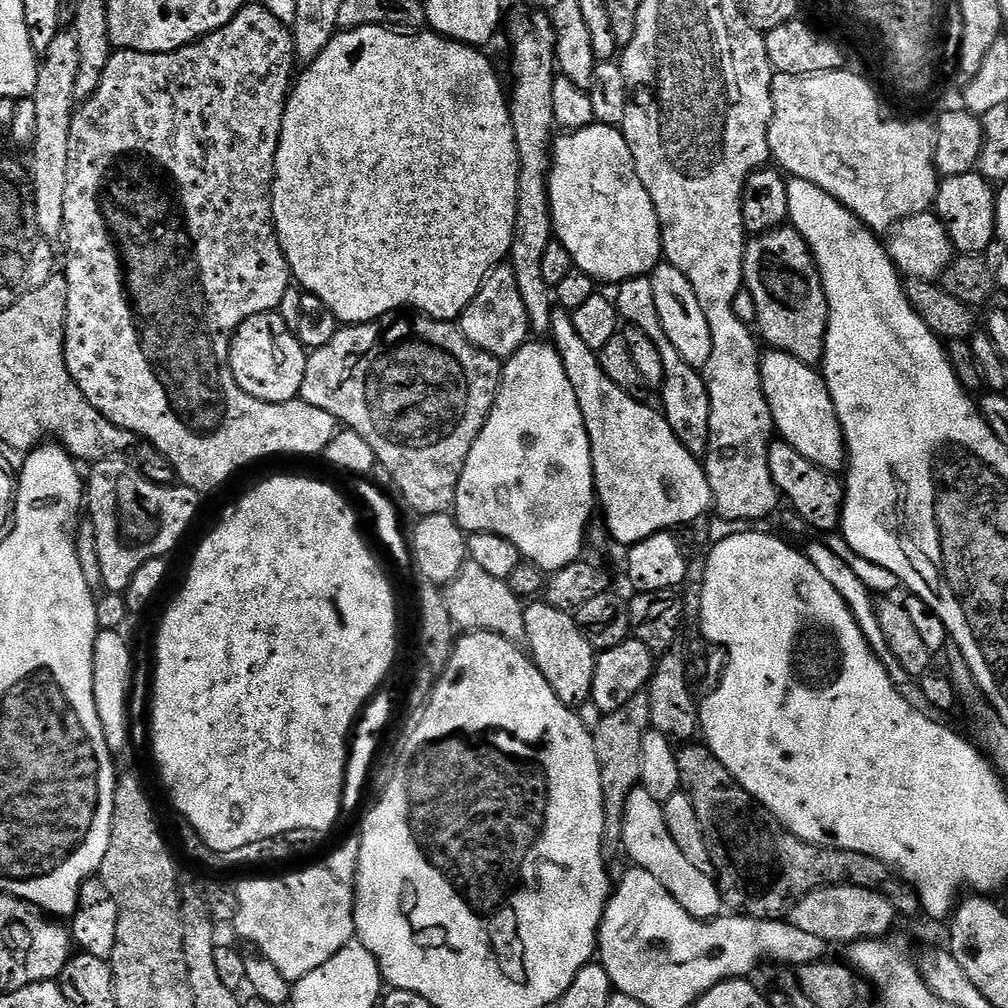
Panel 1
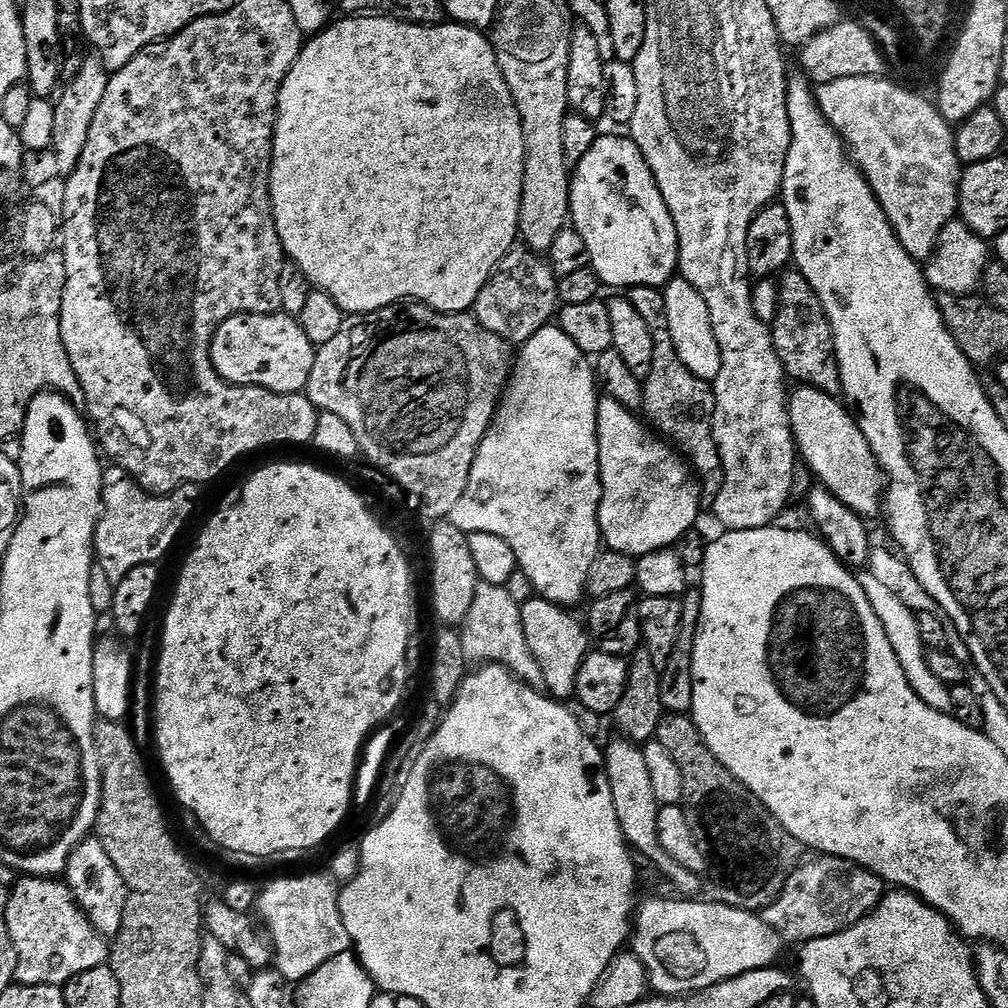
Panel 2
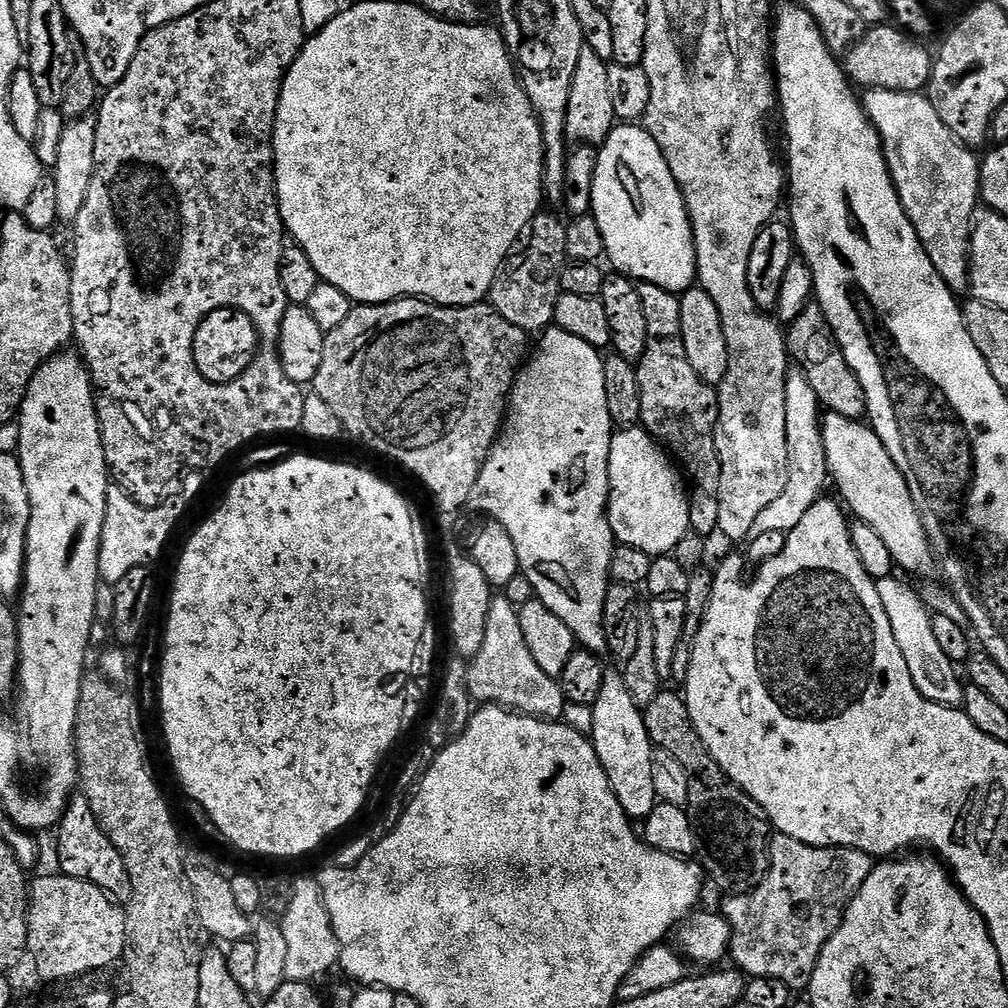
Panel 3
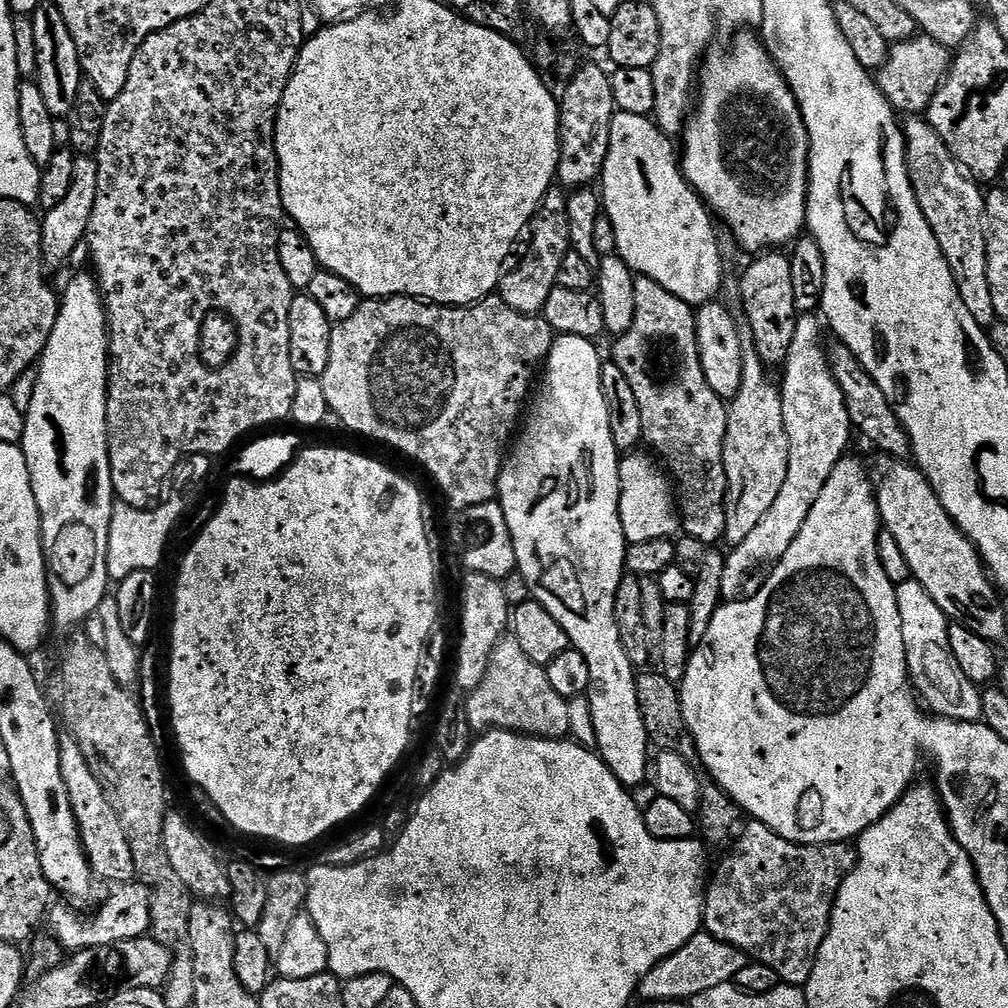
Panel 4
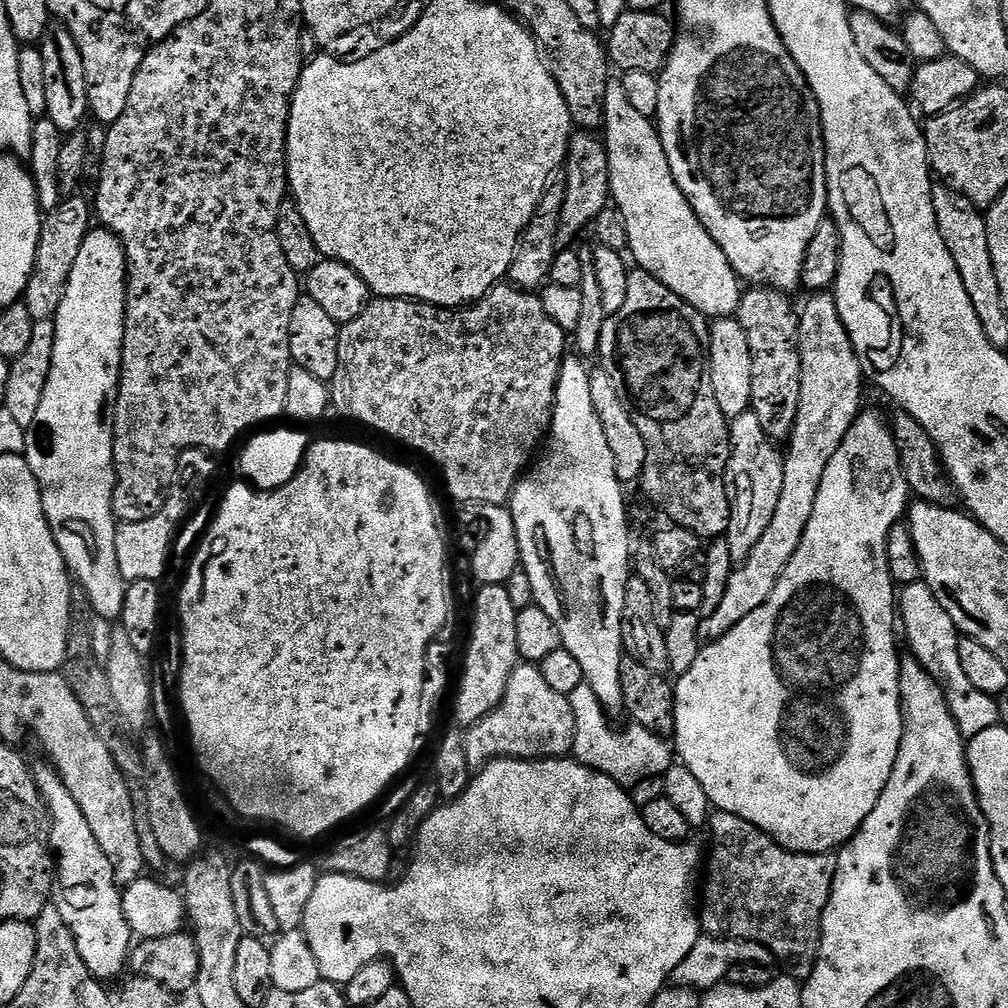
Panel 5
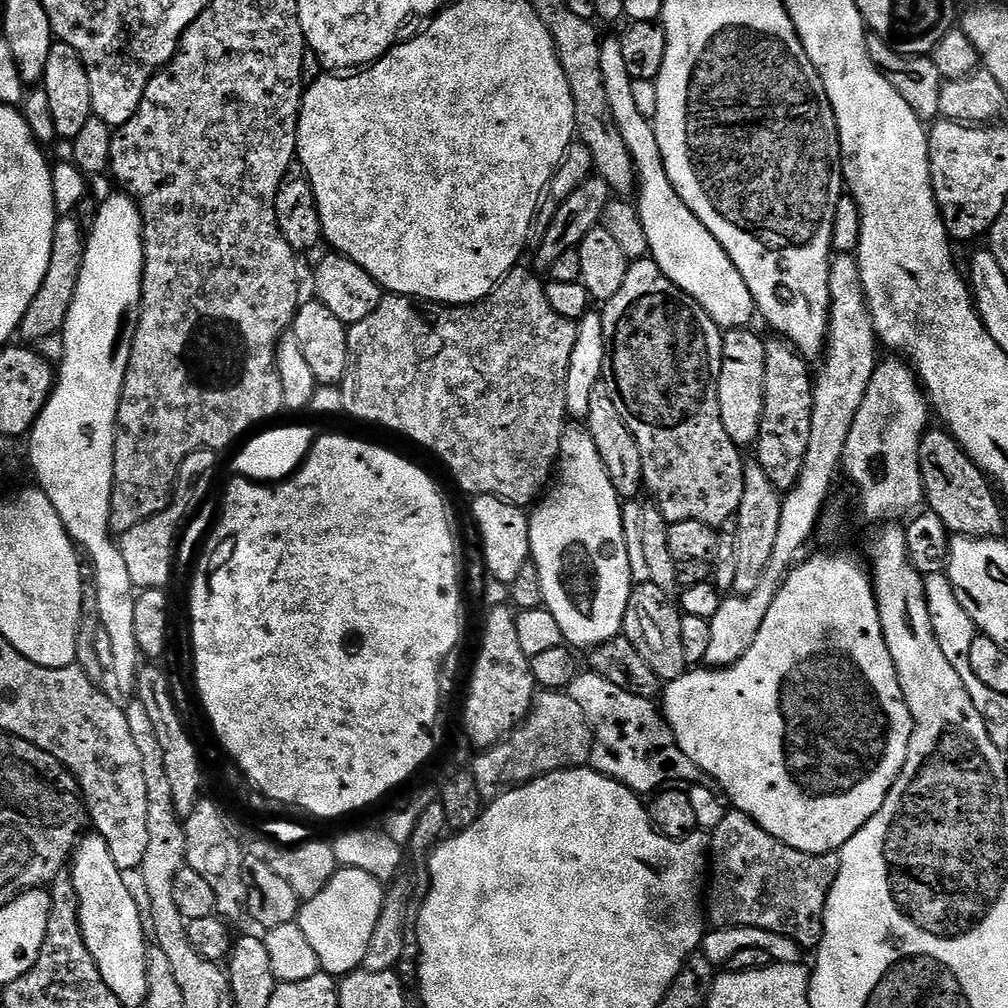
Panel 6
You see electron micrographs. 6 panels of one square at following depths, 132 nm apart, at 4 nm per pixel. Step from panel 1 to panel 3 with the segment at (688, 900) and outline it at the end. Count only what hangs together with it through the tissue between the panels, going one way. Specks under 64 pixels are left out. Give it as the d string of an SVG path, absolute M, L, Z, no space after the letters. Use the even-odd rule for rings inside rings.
M609 671L605 675L602 690L590 707L590 739L602 762L602 770L606 770L606 778L629 820L643 822L658 802L652 769L654 745L646 730L643 711L634 702L634 698L630 698L630 690L619 671Z

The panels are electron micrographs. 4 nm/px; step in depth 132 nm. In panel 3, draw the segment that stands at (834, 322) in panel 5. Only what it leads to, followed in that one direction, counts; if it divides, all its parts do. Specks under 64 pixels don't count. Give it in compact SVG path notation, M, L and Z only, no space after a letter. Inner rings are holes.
M799 370L789 371L786 378L786 450L788 451L788 473L782 494L758 514L754 522L754 533L781 532L787 534L802 522L806 510L814 506L825 495L824 487L829 487L830 477L826 462L824 429L822 427L822 405L818 394L806 380L806 374Z

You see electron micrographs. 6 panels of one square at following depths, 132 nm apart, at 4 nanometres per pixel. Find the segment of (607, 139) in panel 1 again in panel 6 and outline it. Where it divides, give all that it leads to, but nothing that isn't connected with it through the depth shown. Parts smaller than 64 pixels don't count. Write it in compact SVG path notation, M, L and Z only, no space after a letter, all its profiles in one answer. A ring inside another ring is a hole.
M605 39L600 49L602 50L602 82L606 82L606 98L610 98L614 122L622 134L622 142L626 142L630 150L630 158L636 167L640 200L637 199L635 205L640 212L642 226L646 230L646 242L651 259L656 261L656 265L662 270L662 274L666 274L666 278L670 278L670 282L677 284L690 298L697 300L706 310L706 314L710 314L712 321L720 325L721 329L748 328L752 316L754 320L757 315L756 304L752 301L750 290L742 274L738 274L734 262L730 262L726 250L714 238L714 234L710 234L710 230L706 230L706 226L698 222L698 218L688 209L686 202L682 202L680 195L672 189L672 183L668 181L666 174L666 166L662 162L662 150L658 150L658 142L654 138L653 121L647 120L634 102L633 80L630 78L630 70L626 70L626 61L622 58L619 39Z

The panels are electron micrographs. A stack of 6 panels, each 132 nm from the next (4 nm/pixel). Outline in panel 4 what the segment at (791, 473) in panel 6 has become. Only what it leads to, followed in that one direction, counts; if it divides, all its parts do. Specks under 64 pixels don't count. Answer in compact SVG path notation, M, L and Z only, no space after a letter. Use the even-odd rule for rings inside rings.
M765 250L755 257L756 260L744 272L740 280L740 296L744 299L743 319L750 326L752 335L752 347L762 358L762 362L769 366L783 365L786 354L790 350L790 342L794 342L794 326L798 315L793 291L793 275L791 273L791 262L789 257L780 250Z

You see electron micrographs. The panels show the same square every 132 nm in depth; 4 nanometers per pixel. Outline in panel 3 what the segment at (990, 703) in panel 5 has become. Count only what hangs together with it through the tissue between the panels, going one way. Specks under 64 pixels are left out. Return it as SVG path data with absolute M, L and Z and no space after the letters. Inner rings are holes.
M895 575L876 581L878 598L882 598L882 606L886 606L886 614L890 617L890 626L894 630L894 638L902 650L902 658L906 658L906 666L910 666L910 678L914 678L914 686L930 702L941 704L947 708L963 709L964 684L956 677L957 665L946 658L946 653L934 634L932 625L933 613L928 612L924 600L908 584L896 580Z

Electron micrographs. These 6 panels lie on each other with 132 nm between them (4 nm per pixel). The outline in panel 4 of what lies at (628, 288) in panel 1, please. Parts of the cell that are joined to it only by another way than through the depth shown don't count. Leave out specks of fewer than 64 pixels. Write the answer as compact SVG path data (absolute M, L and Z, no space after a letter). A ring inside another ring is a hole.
M637 275L634 282L634 322L630 322L630 330L626 330L626 334L615 337L613 344L616 345L612 348L611 359L622 370L622 374L626 374L626 382L630 382L630 390L634 390L638 410L642 414L643 443L653 448L651 451L659 457L667 475L674 481L683 535L700 539L707 546L723 541L726 530L724 503L728 493L724 465L728 404L718 394L714 394L714 390L710 390L710 382L706 382L698 350L693 305L682 302L682 298L658 286L658 282Z

